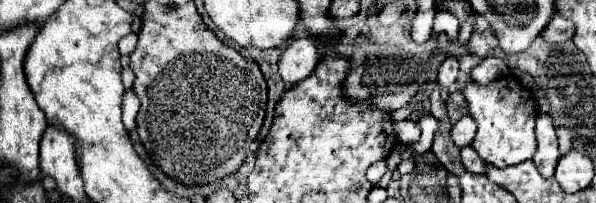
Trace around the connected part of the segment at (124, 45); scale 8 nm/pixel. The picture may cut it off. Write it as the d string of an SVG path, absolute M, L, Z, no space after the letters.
M133 32L119 40L119 52L121 54L131 54L135 50L135 46L137 46L137 34L133 34Z

